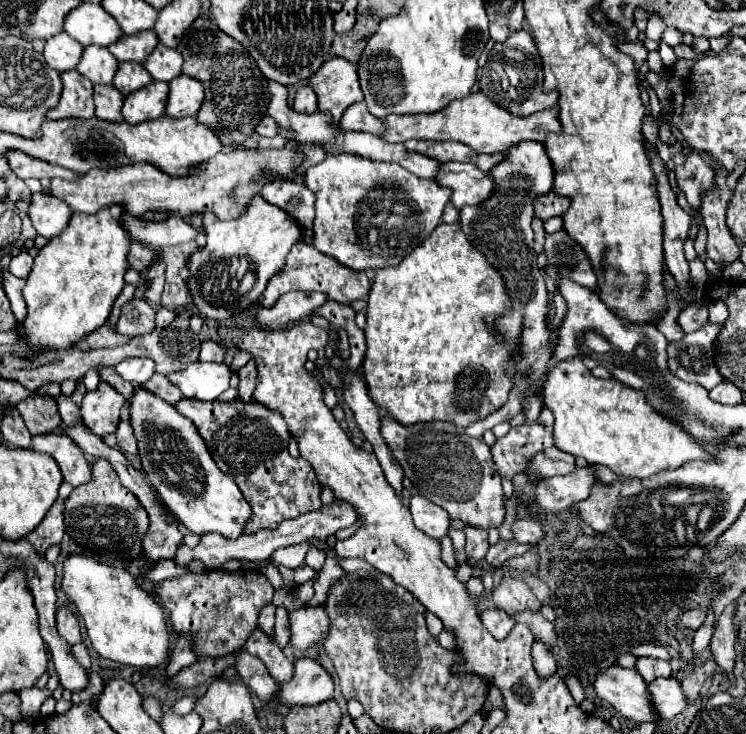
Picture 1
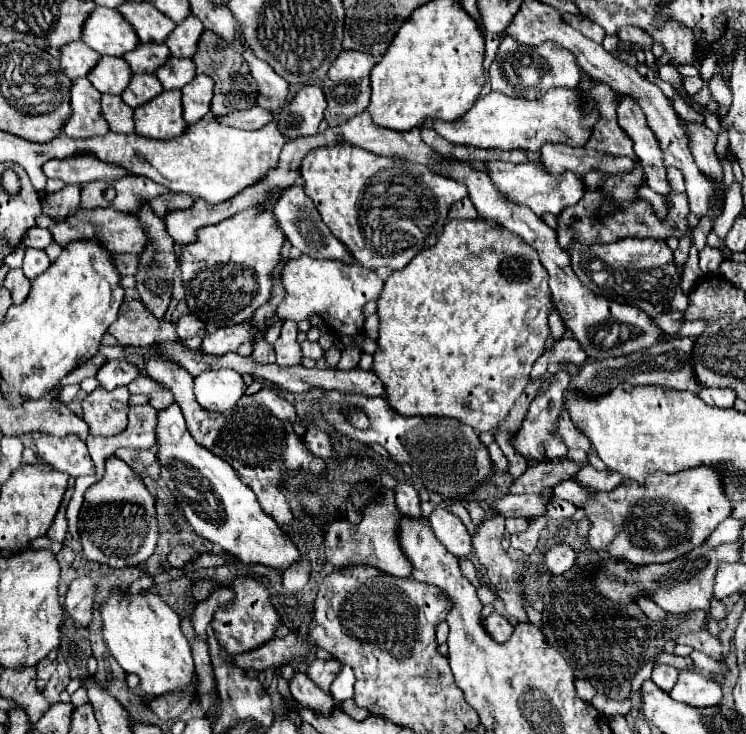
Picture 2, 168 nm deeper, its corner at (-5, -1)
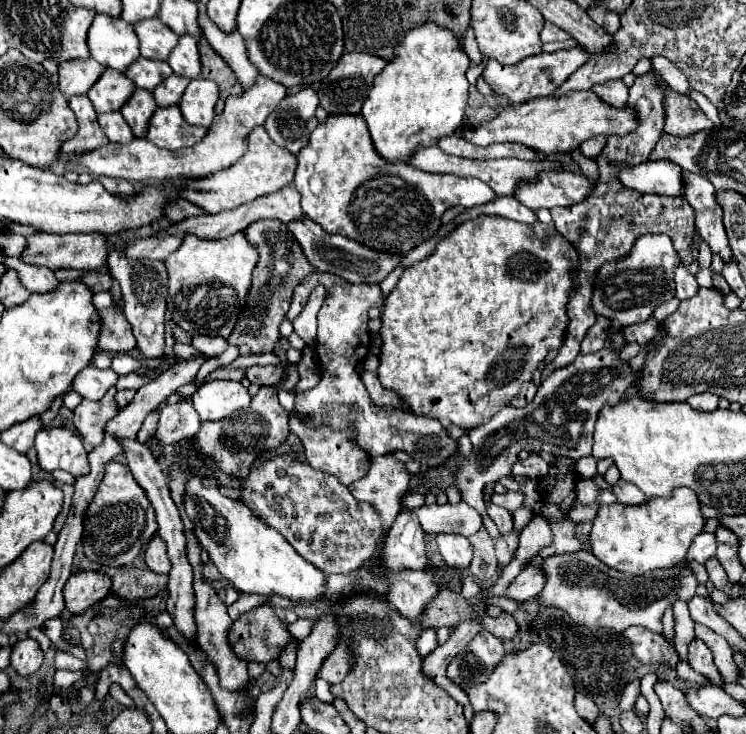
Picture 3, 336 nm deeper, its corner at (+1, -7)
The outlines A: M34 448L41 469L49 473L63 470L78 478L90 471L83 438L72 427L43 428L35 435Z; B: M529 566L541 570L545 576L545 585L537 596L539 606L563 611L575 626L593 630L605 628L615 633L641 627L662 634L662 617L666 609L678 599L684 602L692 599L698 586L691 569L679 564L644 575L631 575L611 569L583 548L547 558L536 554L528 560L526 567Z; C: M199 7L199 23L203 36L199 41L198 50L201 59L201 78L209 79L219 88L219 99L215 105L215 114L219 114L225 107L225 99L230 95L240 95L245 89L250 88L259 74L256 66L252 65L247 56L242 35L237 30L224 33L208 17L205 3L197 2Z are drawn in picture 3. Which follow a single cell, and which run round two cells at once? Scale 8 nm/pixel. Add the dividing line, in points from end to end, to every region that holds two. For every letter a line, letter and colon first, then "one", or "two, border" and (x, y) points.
A: one
B: one
C: two, border (202, 36), (227, 64), (244, 90)

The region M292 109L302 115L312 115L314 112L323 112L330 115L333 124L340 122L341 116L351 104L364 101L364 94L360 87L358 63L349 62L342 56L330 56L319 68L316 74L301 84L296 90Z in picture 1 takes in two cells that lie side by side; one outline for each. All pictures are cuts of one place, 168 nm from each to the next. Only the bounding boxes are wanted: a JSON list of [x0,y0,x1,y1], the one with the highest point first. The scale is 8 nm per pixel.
[[307,56,364,124],[292,84,318,115]]

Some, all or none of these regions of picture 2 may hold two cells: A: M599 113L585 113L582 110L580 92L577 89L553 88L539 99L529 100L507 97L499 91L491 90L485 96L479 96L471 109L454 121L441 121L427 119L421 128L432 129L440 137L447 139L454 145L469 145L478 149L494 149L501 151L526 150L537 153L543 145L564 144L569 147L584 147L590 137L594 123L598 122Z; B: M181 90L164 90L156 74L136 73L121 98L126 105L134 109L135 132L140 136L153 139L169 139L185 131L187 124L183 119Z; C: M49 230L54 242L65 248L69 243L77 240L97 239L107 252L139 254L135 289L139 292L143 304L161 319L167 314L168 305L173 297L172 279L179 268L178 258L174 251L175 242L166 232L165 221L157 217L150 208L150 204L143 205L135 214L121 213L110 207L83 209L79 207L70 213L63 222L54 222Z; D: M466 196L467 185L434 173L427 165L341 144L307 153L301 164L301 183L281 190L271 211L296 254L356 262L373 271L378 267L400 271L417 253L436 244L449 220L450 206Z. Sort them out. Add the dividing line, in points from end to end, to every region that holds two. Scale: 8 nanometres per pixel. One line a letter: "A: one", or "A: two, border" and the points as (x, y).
A: one
B: two, border (164, 90), (148, 100), (133, 108)
C: two, border (134, 215), (138, 218), (148, 236), (145, 248), (138, 253)
D: two, border (301, 182), (305, 194), (313, 203), (321, 220), (345, 247), (353, 261)

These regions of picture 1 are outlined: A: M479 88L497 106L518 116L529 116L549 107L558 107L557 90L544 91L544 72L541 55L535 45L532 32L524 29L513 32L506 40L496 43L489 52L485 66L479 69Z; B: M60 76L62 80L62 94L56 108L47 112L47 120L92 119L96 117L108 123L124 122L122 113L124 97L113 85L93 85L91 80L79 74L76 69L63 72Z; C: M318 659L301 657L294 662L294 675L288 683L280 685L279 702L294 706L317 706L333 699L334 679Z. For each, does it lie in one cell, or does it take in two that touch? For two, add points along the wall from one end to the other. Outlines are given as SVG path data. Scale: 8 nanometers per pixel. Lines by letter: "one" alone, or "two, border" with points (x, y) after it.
A: one
B: two, border (94, 85), (93, 104), (96, 116)
C: one

